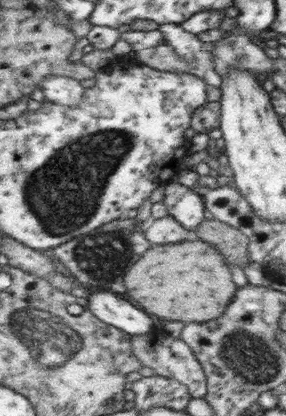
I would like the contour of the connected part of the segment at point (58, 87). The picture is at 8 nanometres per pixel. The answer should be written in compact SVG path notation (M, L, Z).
M62 75L48 77L40 88L46 99L67 107L75 107L82 104L87 92L87 88L80 84L80 80Z

